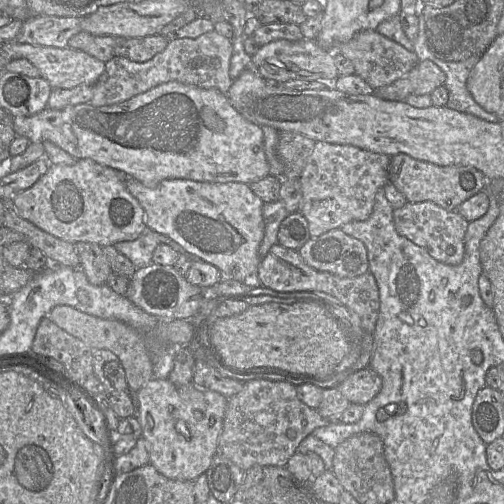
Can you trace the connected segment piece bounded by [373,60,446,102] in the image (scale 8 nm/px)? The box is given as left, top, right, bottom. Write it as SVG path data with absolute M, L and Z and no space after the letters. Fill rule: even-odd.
M430 60L418 63L402 78L374 90L377 97L390 101L403 101L409 95L430 95L443 85L446 74Z

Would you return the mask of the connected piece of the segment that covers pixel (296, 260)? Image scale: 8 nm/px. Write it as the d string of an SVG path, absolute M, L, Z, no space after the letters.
M274 244L268 253L261 257L257 279L261 286L278 292L319 291L330 294L358 317L364 331L371 334L375 331L379 317L380 297L376 279L370 271L357 277L338 277L309 266L297 250Z

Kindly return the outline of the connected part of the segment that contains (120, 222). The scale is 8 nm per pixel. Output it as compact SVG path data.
M79 159L72 164L50 165L48 171L30 188L12 196L18 214L39 229L70 244L94 243L101 247L122 241L132 241L142 235L147 226L145 212L138 200L127 190L126 176L91 159Z

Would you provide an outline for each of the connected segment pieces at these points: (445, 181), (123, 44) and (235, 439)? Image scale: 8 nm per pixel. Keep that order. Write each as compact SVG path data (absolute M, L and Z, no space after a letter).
M399 153L390 159L389 182L408 202L432 201L447 211L456 211L465 200L485 190L487 179L473 166L438 166Z
M152 35L140 38L122 39L114 48L114 56L128 58L134 62L146 62L165 49L169 39Z
M266 379L248 380L240 392L228 398L216 455L229 459L244 471L253 466L286 467L308 435L316 428L330 424L317 409L308 407L300 400L296 386L291 383Z

